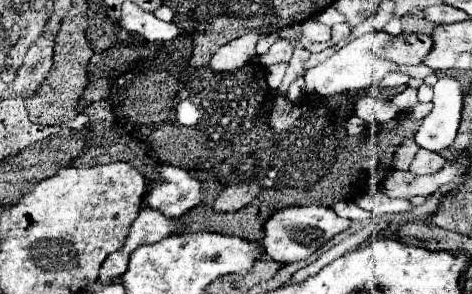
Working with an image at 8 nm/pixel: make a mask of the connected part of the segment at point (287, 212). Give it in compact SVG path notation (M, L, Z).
M288 206L280 208L274 214L268 216L264 222L264 238L258 242L272 260L280 264L298 262L314 254L318 248L322 248L330 238L334 238L338 232L346 230L350 226L350 220L340 218L334 214L332 208L324 206Z

